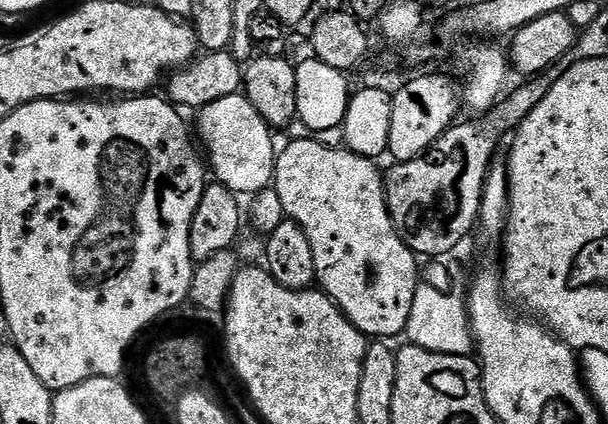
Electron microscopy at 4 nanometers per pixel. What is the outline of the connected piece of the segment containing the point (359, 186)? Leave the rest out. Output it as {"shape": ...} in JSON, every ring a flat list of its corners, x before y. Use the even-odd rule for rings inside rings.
{"shape":[[301,138,298,142,293,142,290,146,280,147,275,158,275,189,282,201,284,217,290,222,297,222,307,232,307,240,311,240,311,252,315,252,315,268,317,269,317,282,320,289,328,294,336,302,338,308,348,318,349,323,356,330,373,340,393,340,393,337,404,335,409,317,411,316,411,304,415,300,415,292,419,285,419,258,403,239,397,235,397,229,393,226,393,221,389,215,389,206,385,203,385,183,382,171,376,170,374,163,368,158,351,153,347,148,327,146,324,141,313,138]]}

